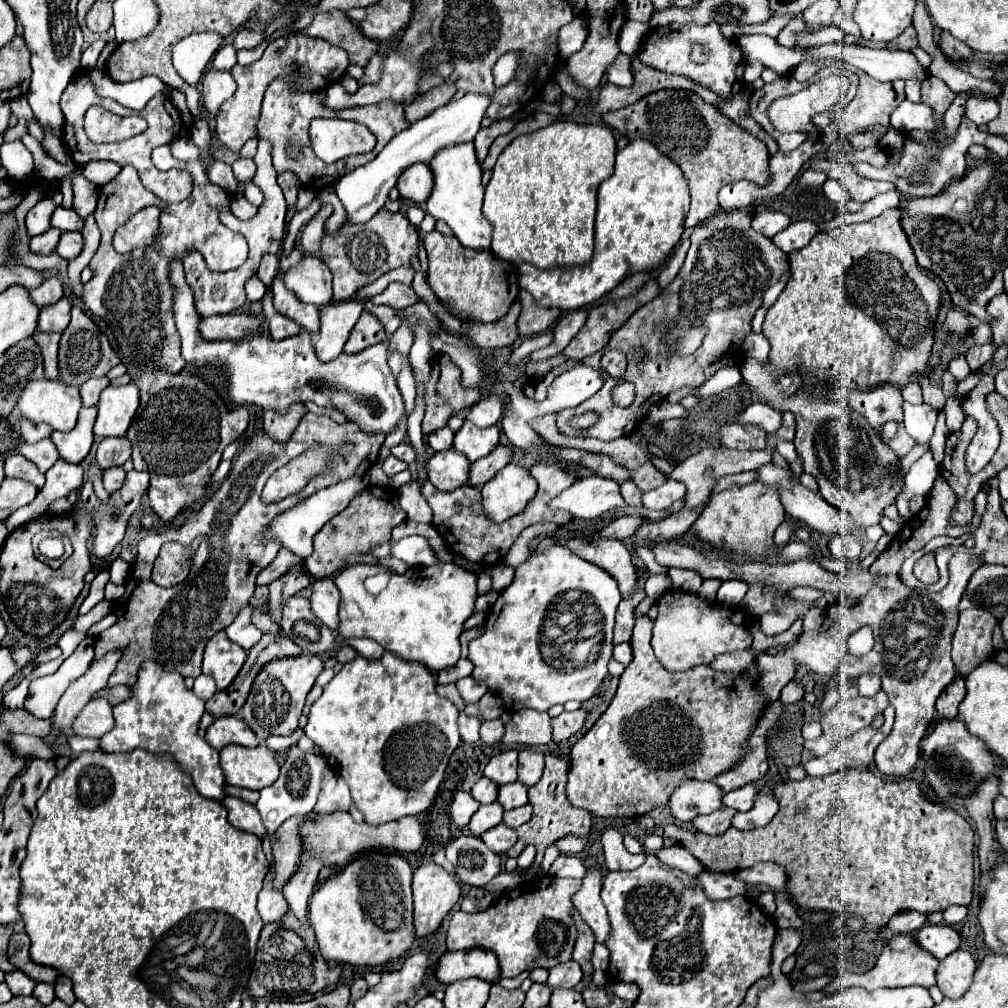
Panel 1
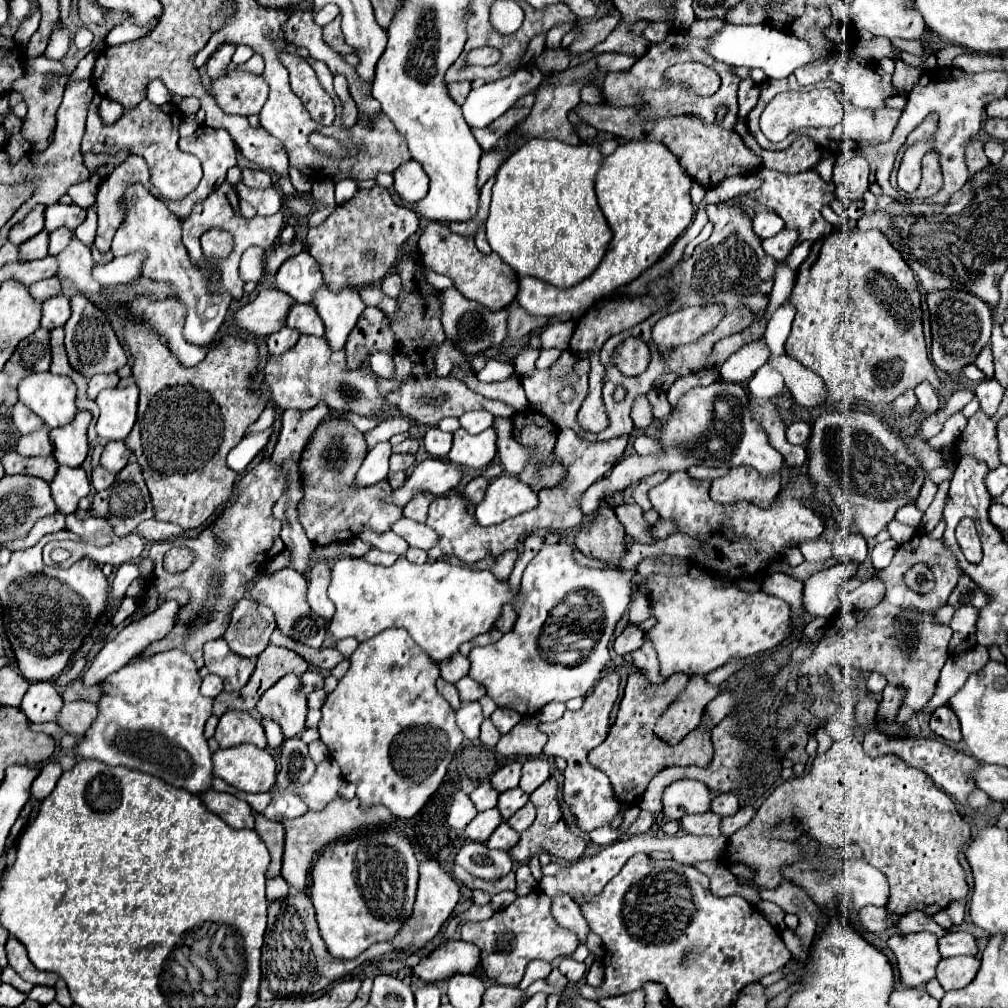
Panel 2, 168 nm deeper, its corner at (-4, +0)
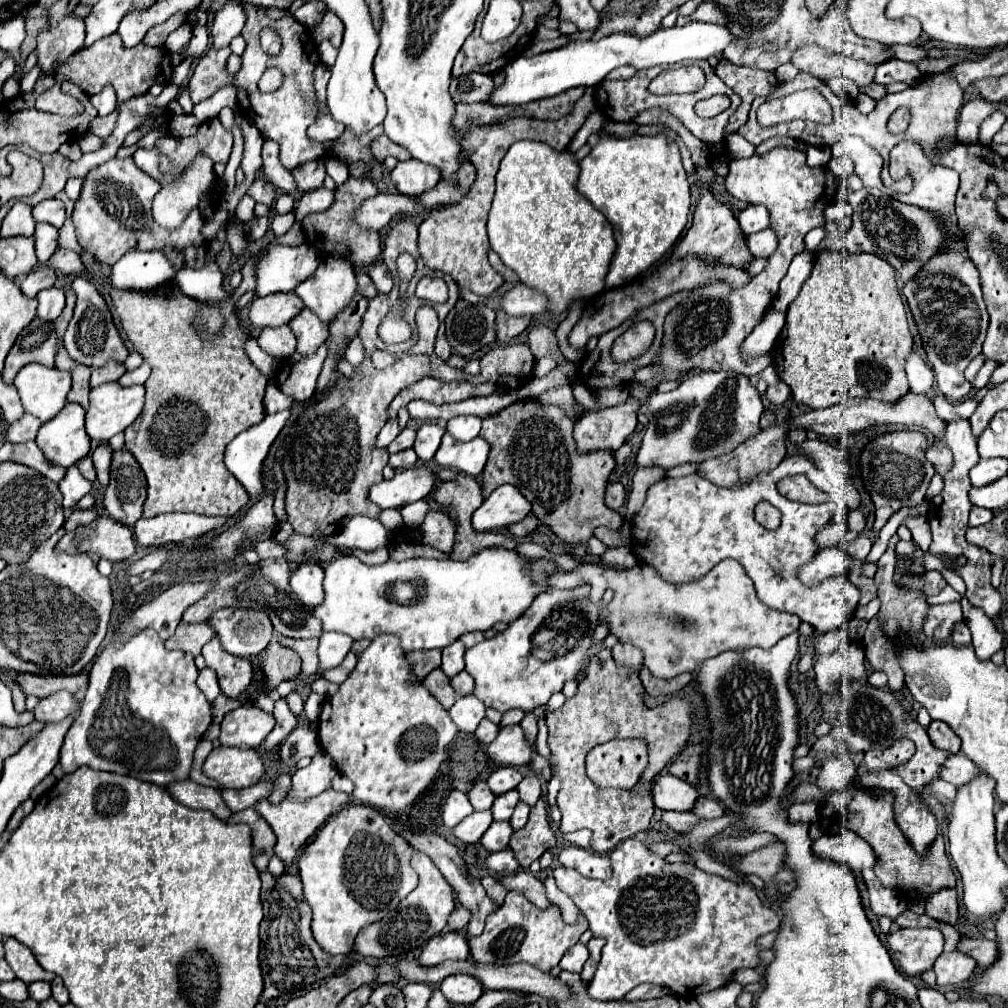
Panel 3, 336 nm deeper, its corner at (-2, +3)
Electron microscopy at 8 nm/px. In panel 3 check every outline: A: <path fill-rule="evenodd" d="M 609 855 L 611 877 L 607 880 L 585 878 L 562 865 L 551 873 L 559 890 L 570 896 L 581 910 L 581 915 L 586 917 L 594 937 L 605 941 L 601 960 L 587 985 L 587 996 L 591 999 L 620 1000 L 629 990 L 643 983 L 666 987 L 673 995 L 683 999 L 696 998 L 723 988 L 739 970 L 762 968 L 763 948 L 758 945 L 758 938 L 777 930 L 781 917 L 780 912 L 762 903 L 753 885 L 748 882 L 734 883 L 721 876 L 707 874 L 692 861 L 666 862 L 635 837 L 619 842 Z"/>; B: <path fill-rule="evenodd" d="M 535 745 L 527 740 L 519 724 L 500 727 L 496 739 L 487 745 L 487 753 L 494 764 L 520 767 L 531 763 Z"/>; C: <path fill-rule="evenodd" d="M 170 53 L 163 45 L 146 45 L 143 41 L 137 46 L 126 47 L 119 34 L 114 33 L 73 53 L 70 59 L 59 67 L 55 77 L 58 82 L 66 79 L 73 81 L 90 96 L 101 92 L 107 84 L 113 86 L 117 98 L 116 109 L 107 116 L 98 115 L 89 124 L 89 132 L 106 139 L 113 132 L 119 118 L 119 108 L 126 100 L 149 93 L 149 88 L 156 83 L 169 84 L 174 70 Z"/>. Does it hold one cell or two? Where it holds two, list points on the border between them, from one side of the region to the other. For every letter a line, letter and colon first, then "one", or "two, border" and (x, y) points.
A: one
B: one
C: one

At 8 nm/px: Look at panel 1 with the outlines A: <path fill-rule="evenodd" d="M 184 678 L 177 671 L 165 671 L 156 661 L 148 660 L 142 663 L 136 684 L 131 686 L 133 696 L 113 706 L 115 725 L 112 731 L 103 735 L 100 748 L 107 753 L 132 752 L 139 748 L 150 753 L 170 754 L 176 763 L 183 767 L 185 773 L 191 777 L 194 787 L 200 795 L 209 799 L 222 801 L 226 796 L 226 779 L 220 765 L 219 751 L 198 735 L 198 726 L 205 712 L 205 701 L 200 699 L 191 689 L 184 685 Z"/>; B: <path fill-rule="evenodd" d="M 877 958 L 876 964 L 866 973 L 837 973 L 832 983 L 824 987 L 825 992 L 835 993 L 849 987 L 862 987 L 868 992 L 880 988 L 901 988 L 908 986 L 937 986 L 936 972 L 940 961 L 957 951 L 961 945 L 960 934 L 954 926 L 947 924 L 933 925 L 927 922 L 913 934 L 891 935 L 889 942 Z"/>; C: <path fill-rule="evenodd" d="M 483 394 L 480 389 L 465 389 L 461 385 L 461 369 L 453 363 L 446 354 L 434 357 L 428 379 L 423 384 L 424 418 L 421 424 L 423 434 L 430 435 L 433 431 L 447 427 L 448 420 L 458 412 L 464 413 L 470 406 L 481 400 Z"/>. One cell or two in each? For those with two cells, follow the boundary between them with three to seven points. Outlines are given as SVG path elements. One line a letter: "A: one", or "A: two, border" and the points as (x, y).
A: one
B: two, border (911, 934), (911, 938), (922, 949), (927, 950), (940, 960)
C: one

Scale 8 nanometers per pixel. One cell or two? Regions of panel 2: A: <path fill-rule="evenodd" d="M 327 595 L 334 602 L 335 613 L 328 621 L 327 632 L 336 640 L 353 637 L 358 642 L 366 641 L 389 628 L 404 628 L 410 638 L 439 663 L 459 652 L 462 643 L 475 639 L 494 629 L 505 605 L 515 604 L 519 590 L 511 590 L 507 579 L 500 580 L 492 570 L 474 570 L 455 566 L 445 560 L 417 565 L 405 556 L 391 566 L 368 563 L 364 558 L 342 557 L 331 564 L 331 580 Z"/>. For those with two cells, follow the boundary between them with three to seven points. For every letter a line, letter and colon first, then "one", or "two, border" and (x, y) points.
A: one

